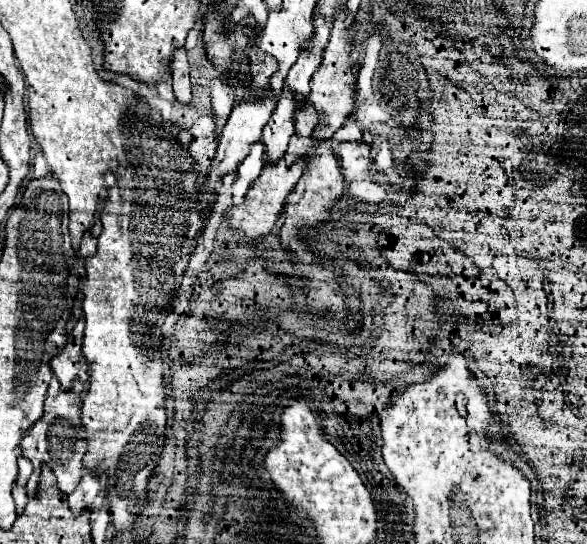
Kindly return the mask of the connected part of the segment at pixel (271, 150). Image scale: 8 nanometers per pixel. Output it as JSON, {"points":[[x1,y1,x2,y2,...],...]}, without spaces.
{"points":[[283,97,283,101,277,103,271,121,265,125,263,129,263,137,259,139,265,147,267,165,275,165,287,149,287,141,291,139,293,133,293,121,291,121,291,101,287,101,287,97]]}

